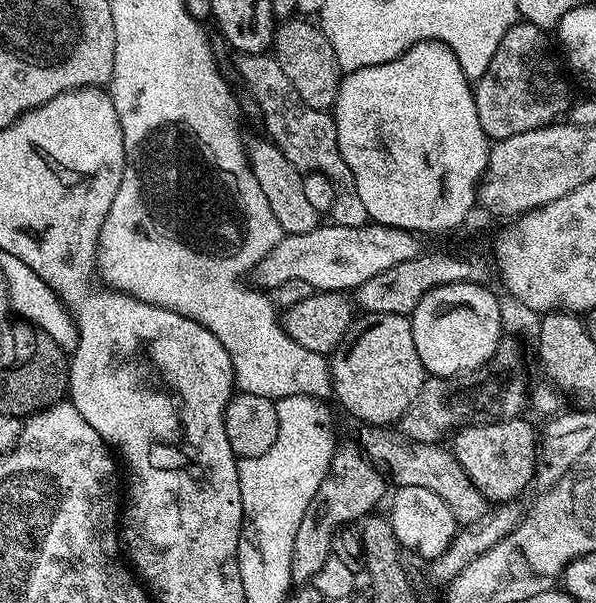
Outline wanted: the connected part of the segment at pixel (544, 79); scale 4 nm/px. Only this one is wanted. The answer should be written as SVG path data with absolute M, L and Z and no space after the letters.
M519 20L500 40L500 48L496 48L496 56L492 56L492 64L488 64L484 76L473 83L476 116L480 116L480 128L484 128L487 138L520 136L520 132L557 123L561 119L558 117L569 111L570 82L562 75L563 67L556 54L554 59L546 34L543 27Z

